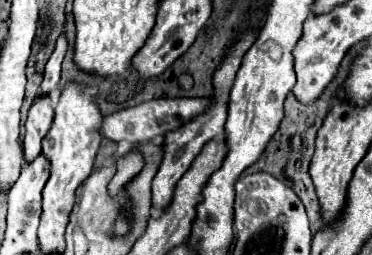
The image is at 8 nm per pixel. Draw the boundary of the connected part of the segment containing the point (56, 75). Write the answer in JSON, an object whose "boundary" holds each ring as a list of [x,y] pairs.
{"boundary":[[[62,32],[56,40],[56,46],[54,46],[54,52],[46,64],[46,70],[44,70],[44,80],[42,80],[42,90],[40,94],[50,94],[52,88],[60,82],[60,66],[62,66],[62,60],[66,56],[66,50],[68,50],[68,40],[66,40],[66,34]]]}

